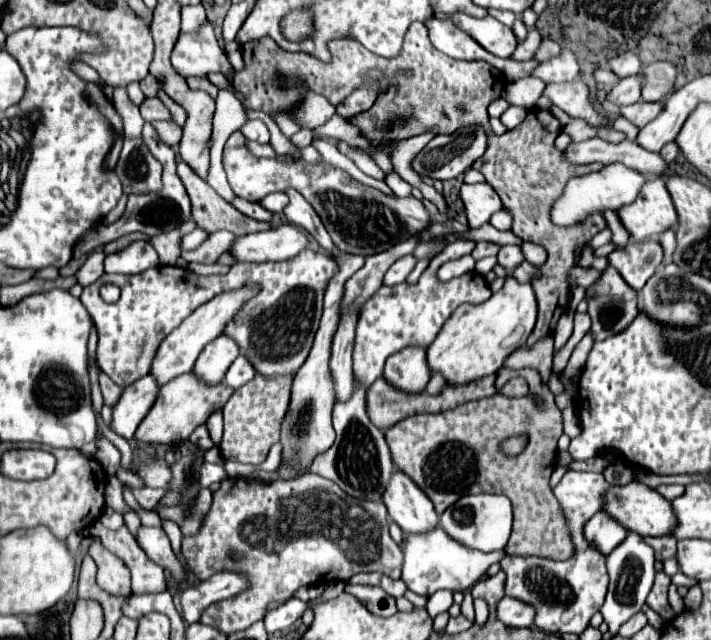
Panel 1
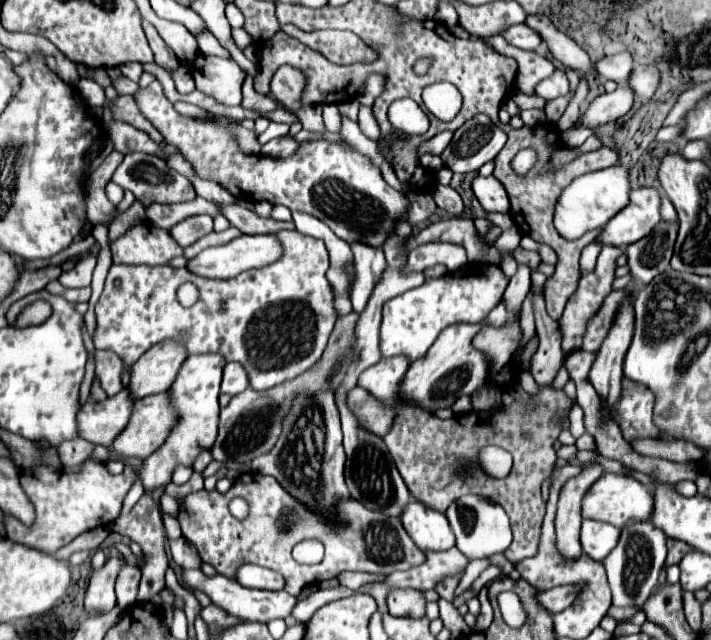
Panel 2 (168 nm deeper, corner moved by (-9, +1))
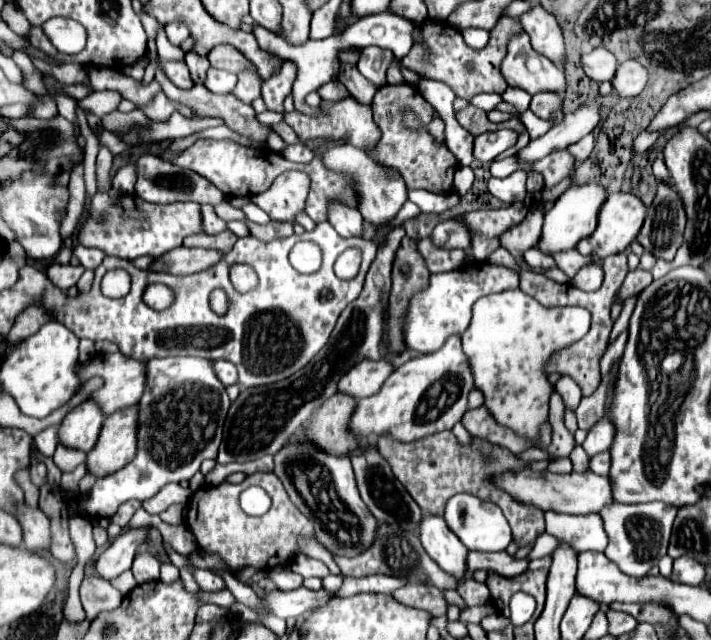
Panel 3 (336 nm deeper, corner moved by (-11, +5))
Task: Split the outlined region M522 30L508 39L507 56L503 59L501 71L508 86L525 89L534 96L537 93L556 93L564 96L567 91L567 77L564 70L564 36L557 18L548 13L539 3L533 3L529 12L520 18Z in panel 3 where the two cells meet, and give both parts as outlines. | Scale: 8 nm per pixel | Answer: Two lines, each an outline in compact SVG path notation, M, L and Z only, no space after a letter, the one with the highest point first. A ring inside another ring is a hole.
M533 3L530 11L521 15L520 25L528 33L536 53L545 55L555 65L564 67L564 36L553 14L548 13L539 3Z
M518 30L518 32L513 34L512 37L508 39L506 51L507 56L503 59L501 71L508 86L525 89L531 96L544 92L564 96L565 91L567 91L567 77L564 67L559 67L559 65L555 65L551 59L547 59L545 55L536 53L535 49L531 46L530 38L526 31Z

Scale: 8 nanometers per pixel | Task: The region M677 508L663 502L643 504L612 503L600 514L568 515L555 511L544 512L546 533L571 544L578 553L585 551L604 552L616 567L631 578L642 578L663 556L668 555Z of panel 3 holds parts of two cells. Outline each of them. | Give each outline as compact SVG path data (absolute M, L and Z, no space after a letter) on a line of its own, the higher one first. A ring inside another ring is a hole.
M663 502L643 504L612 503L601 510L606 533L609 536L604 555L615 563L616 567L631 578L642 578L656 565L663 556L668 555L668 545L672 533L677 508Z
M555 511L544 512L546 533L571 544L578 553L604 552L609 536L600 514L568 515Z

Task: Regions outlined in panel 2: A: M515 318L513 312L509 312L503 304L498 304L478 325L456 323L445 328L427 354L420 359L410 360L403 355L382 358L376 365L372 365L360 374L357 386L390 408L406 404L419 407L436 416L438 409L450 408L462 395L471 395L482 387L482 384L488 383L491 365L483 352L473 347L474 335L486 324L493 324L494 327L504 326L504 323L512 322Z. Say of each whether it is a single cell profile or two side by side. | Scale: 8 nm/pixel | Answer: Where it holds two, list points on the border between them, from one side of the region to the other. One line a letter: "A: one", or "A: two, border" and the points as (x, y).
A: two, border (412, 360), (400, 381), (399, 391), (396, 394), (395, 400), (389, 405)

